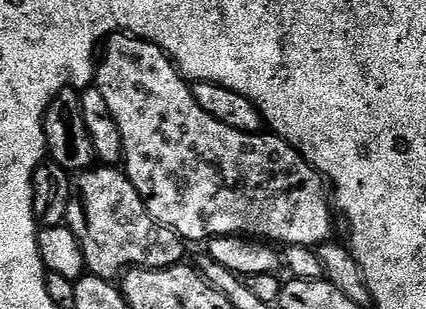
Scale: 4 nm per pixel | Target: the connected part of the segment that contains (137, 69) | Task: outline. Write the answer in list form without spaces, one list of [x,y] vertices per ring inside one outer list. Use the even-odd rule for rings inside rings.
[[[133,34],[111,35],[109,44],[106,57],[101,57],[96,68],[96,86],[104,94],[116,126],[120,126],[126,176],[156,222],[168,226],[187,242],[240,236],[261,238],[278,246],[299,244],[314,248],[333,237],[330,235],[334,232],[335,213],[327,181],[287,140],[273,134],[232,130],[232,126],[216,122],[196,102],[193,87],[160,45]]]

